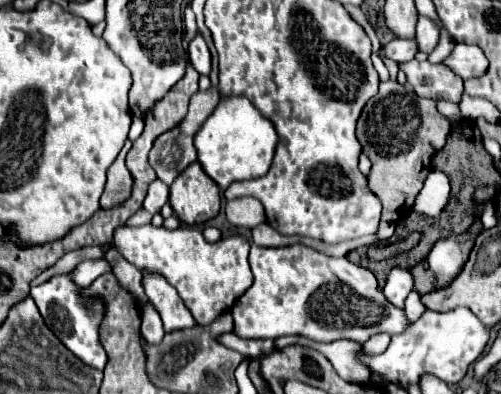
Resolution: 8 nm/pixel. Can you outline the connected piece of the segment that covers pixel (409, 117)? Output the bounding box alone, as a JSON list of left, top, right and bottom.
[356,80,450,222]

